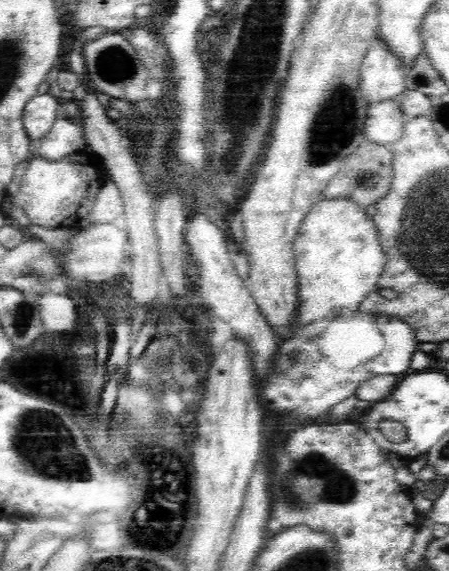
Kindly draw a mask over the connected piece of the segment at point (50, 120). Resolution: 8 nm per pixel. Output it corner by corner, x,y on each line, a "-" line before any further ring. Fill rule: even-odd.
39,94
29,100
23,114
23,128
31,140
41,140
47,136
57,122
57,108
63,100
59,100
55,94

